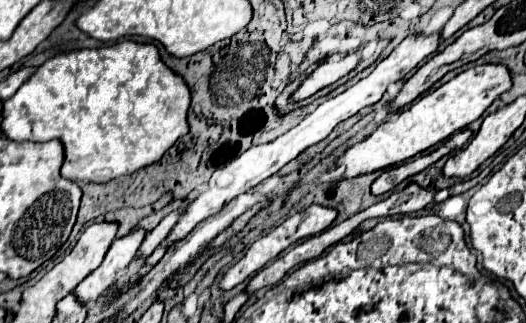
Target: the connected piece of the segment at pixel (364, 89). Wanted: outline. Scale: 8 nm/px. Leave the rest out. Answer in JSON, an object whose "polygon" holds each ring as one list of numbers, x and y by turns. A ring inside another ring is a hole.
{"polygon":[[434,32,434,34,430,34,430,36,426,36,426,34,412,34,412,36,408,36,406,40,402,40,402,42,392,50,392,54,390,54,388,58,384,58,384,60,378,62,378,66,372,70,372,74,368,74,366,78,362,78,362,80,356,82,354,86,346,88,346,90,340,92,338,96,334,96,334,98,322,102,322,104,320,104,314,112,310,112,300,124,296,124,296,128,290,128,286,134,282,134,280,138,276,138,276,140,272,140,272,142,268,142,268,144,254,146,254,148,246,150,242,156,238,156,238,158,234,158,232,162,228,162,228,164,224,164,222,168,218,168,218,170,212,174,210,182,208,182,208,190,202,192,194,202,190,202,190,204,182,210,182,214,178,216,176,226,174,226,172,232,170,232,170,238,166,238,166,240,164,240,164,242,162,242,162,244,144,260,142,268,140,268,134,276,130,276,130,280,128,280,126,286,116,288,116,290,114,290,114,286,112,286,112,288,108,290,108,294,106,294,106,306,112,304,126,288,134,288,134,286,140,282,140,278,146,276,146,274,160,262,160,258,166,254,166,250,168,250,174,242,186,238,188,232,190,232,198,222,202,222,204,218,208,218,208,216,220,212,224,204,228,204,228,202,234,200,236,196,244,194,246,190,258,186,262,180,270,178,272,174,276,174,284,164,288,164,290,160,294,160,302,150,306,150,308,146,312,146,312,144,324,140,324,138,334,130,334,126,338,126,340,122,348,120,350,116,354,116,354,114,360,112,362,108,376,104,376,102,382,98,382,94,386,92,388,84,394,84,394,82,402,80,402,78,404,78,410,70,414,70,424,58,428,58,432,52,436,52,438,46,440,46,440,32]]}

